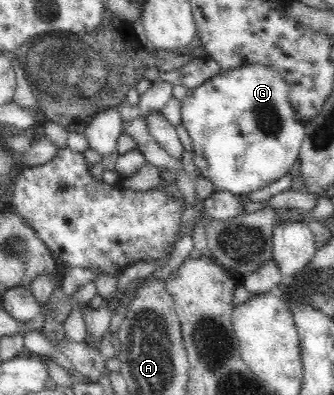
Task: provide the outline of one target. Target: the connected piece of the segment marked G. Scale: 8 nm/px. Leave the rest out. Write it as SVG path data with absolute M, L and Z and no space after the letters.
M255 62L221 70L202 86L187 92L181 102L181 125L191 138L194 163L216 190L248 195L289 173L300 153L305 134L305 120L291 102L290 89L278 70Z

